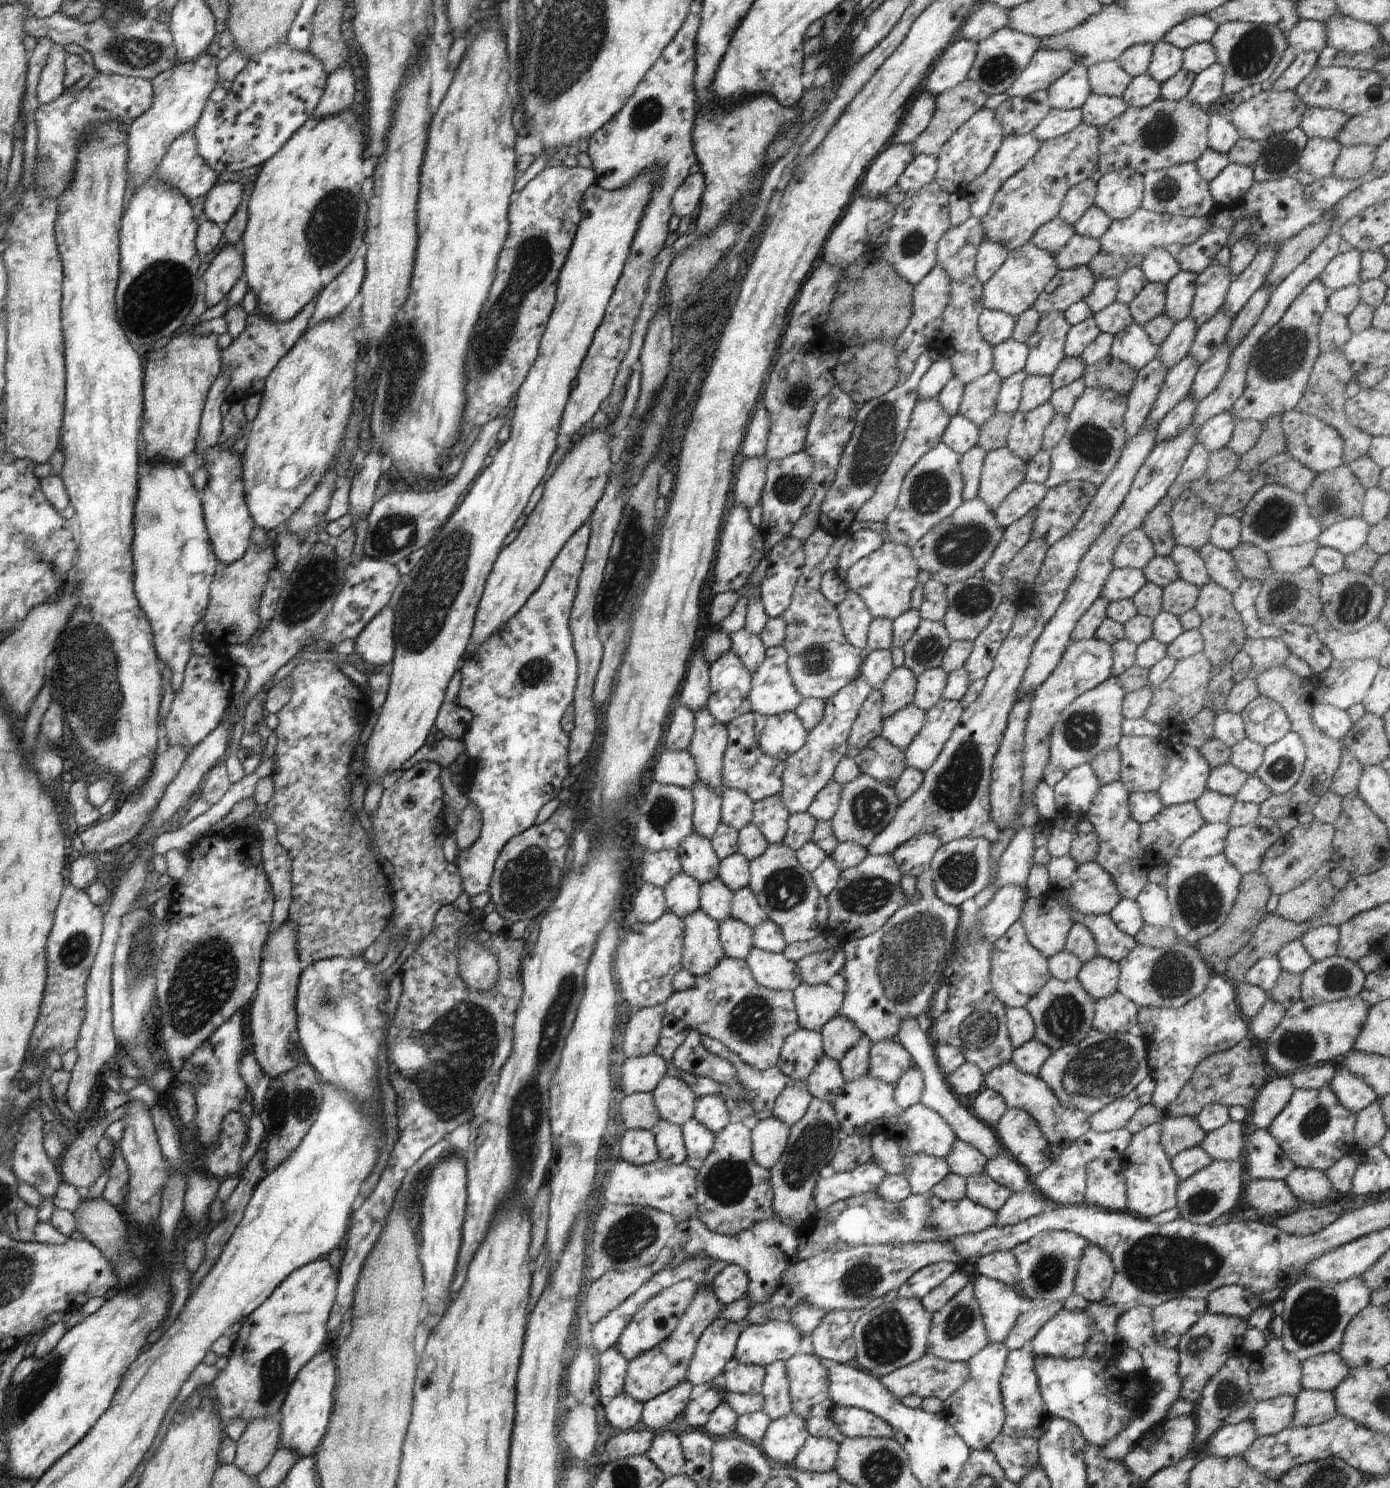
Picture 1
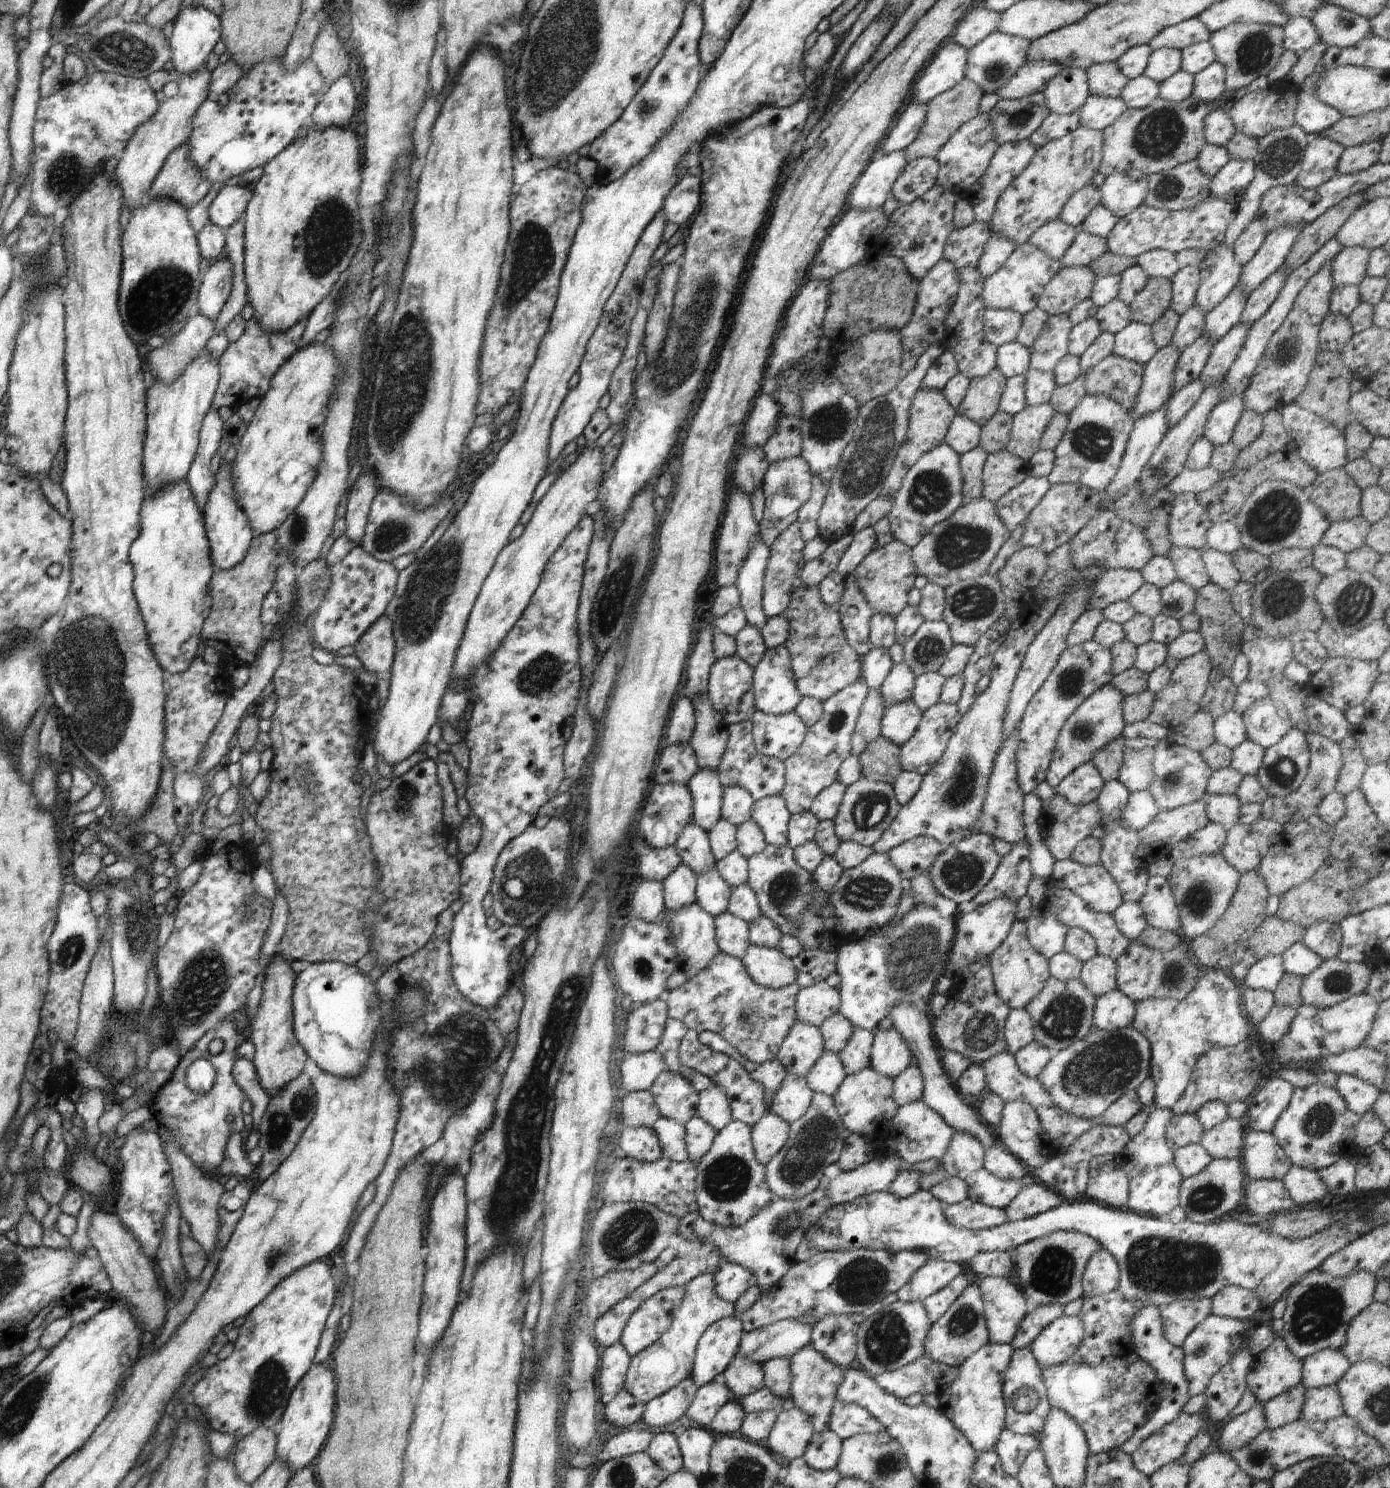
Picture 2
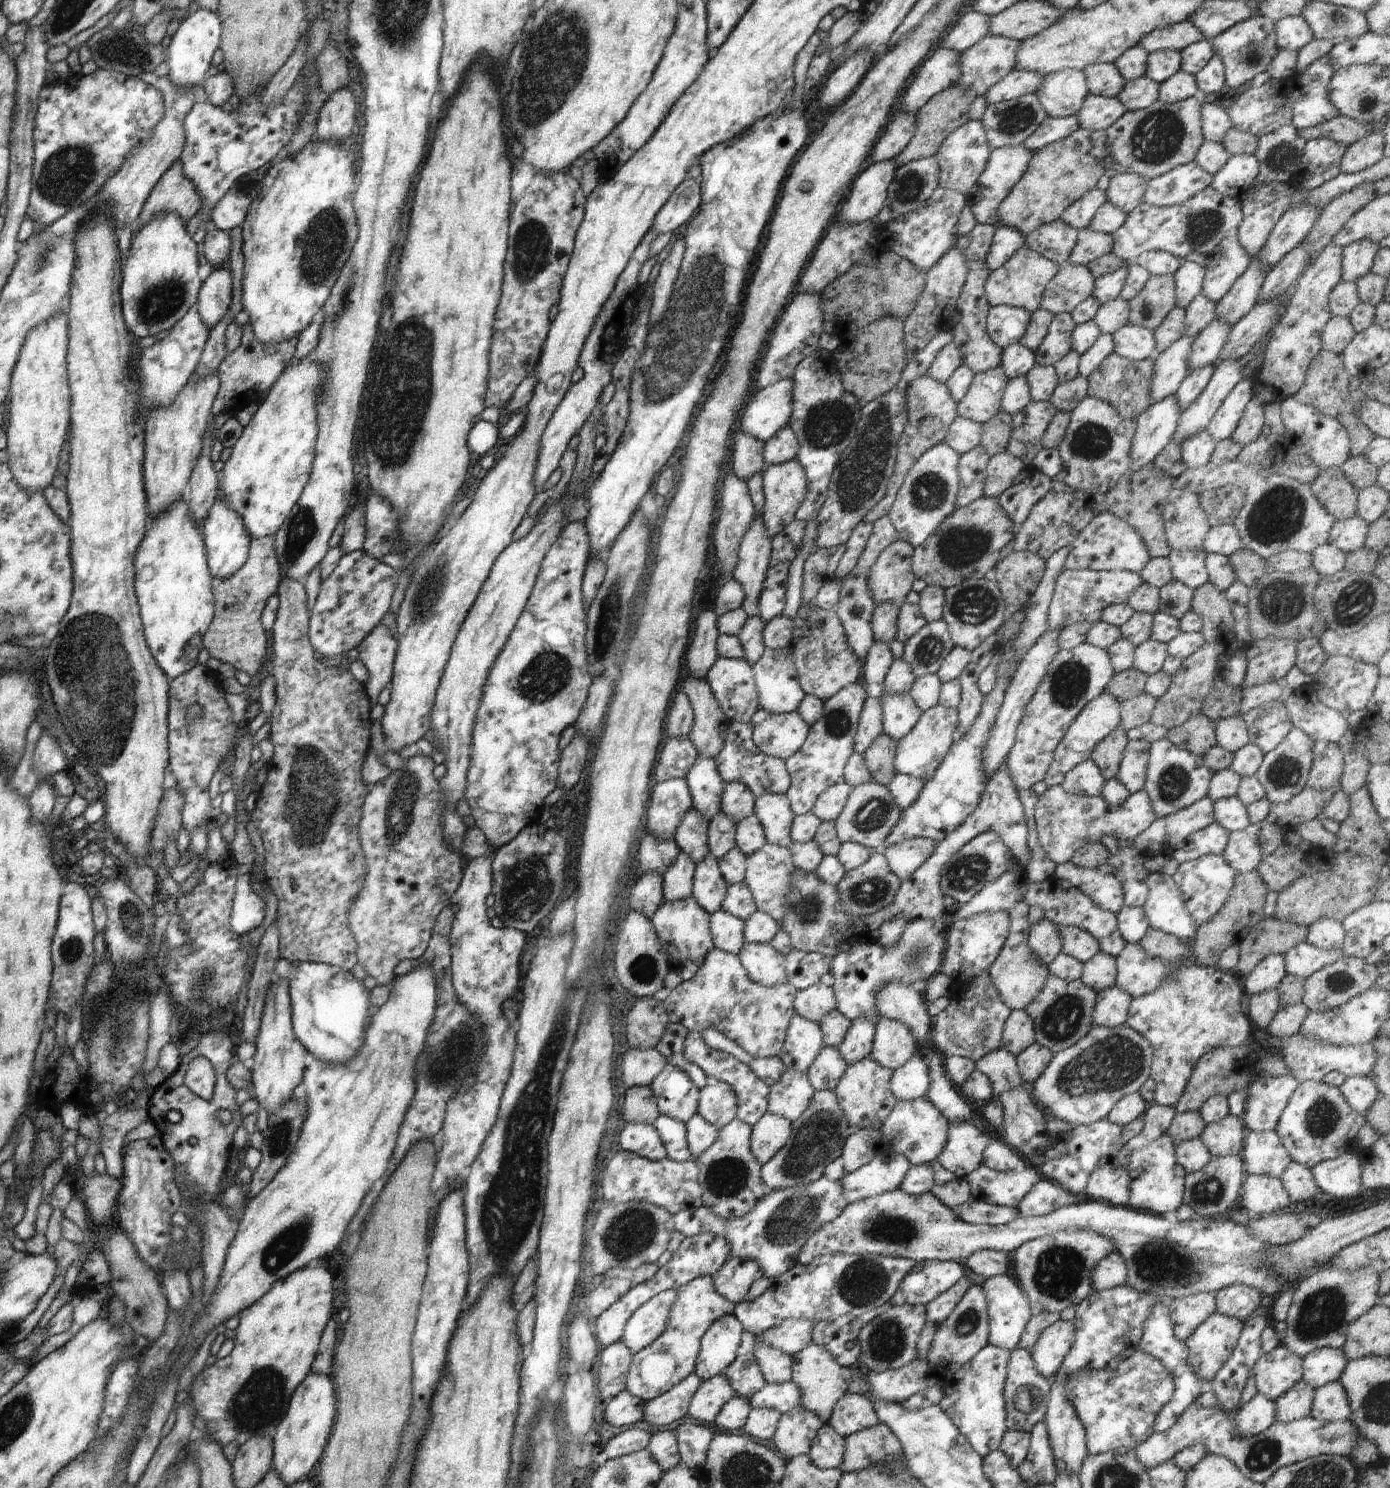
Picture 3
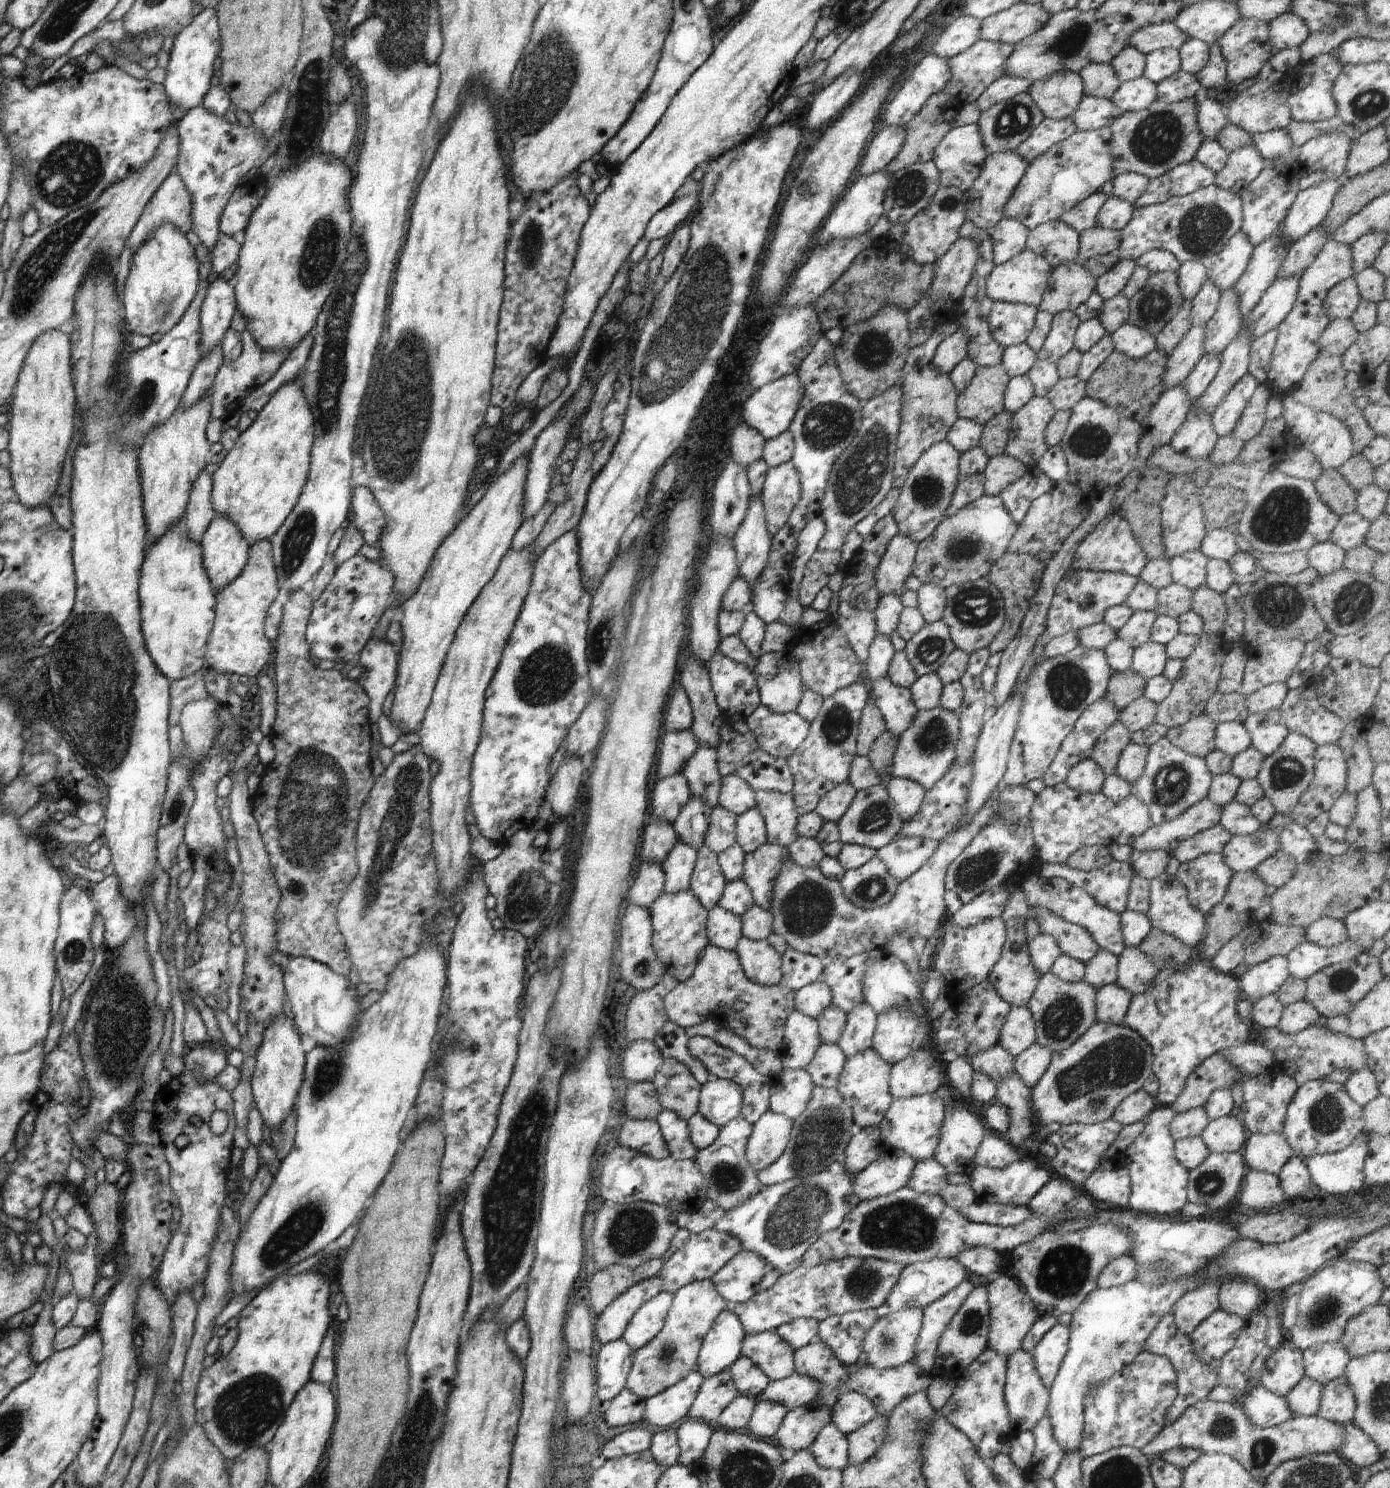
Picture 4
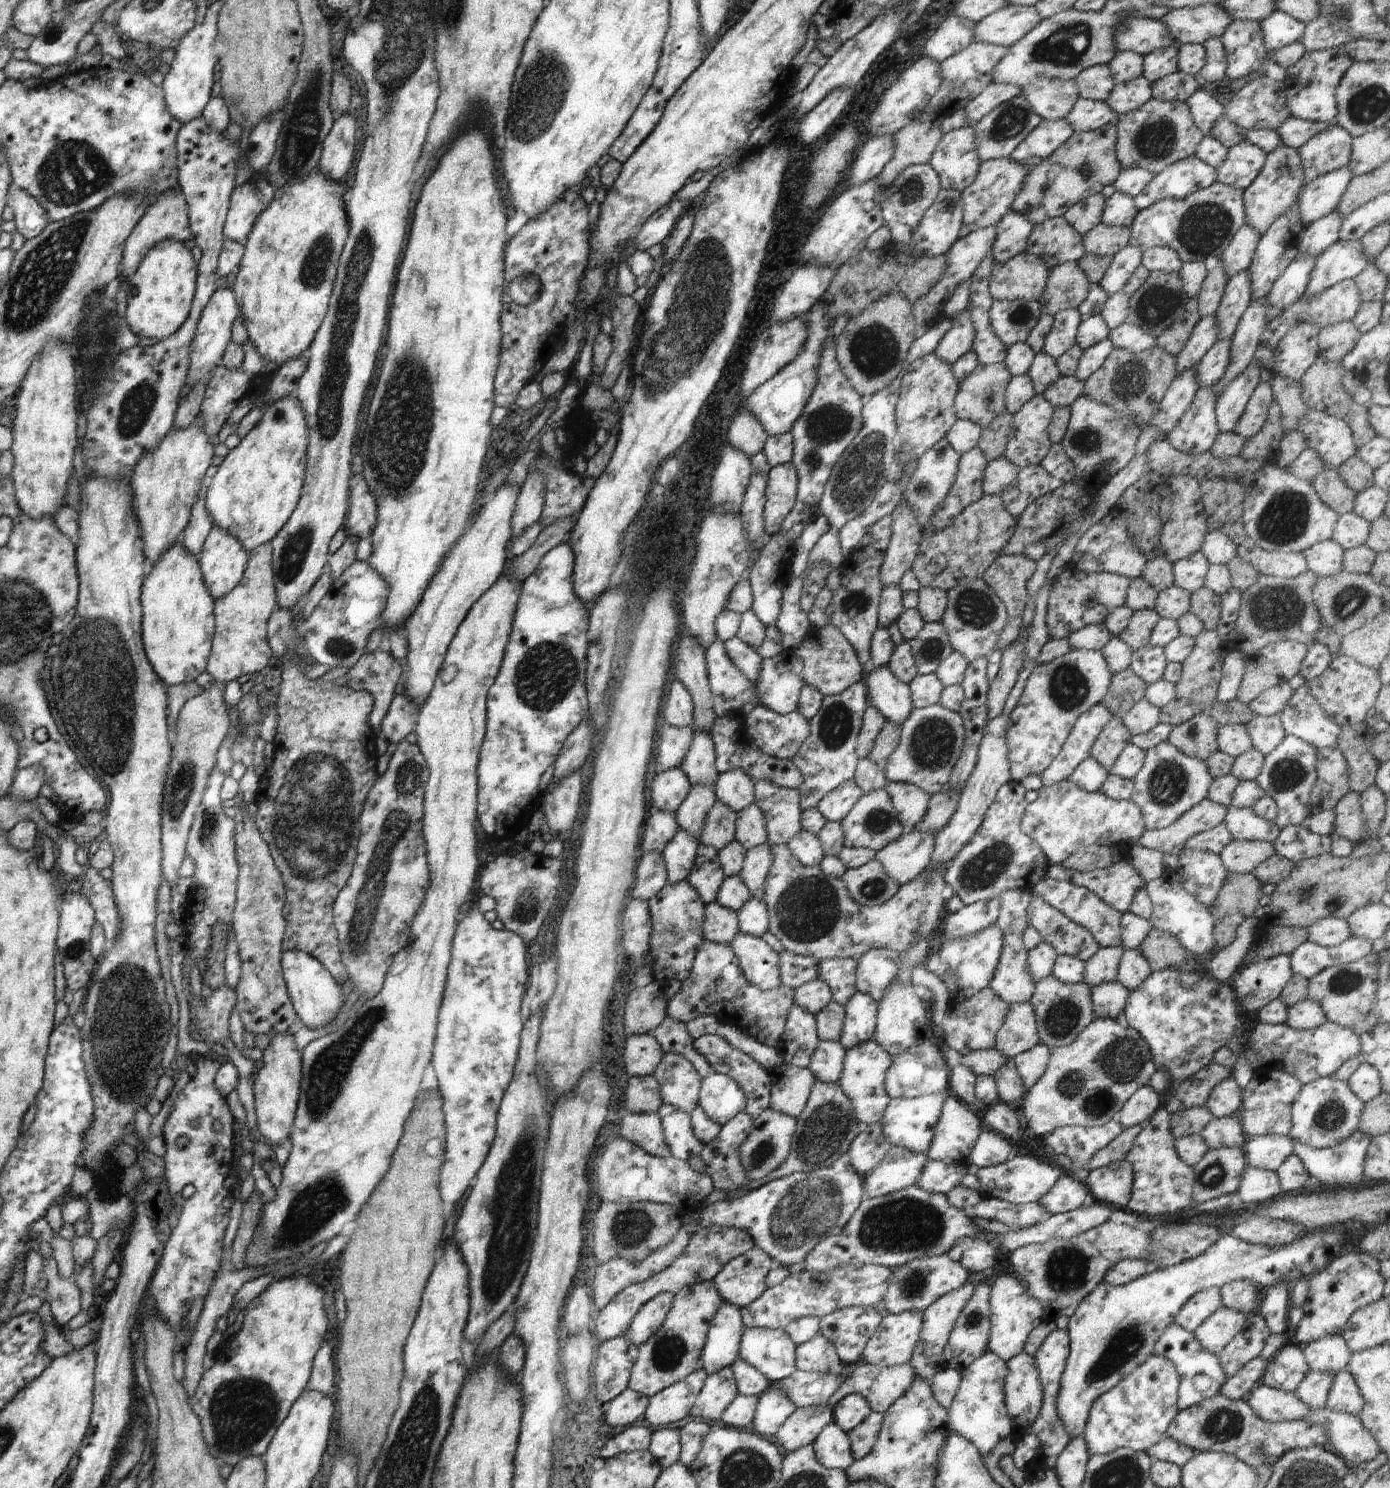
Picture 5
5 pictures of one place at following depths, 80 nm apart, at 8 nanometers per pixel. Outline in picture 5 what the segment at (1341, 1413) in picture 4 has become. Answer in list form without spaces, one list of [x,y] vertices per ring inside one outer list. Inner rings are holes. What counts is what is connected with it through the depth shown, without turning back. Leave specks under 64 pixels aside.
[[[1346,1370],[1335,1374],[1325,1407],[1331,1411],[1357,1416],[1364,1406],[1354,1377]]]

